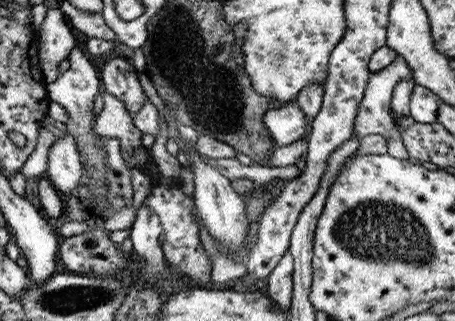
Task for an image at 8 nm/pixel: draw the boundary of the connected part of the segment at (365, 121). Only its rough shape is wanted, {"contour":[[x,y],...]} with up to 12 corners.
{"contour":[[397,55],[370,72],[352,134],[381,135],[385,152],[409,160],[398,119],[390,109],[393,87],[412,78]]}

